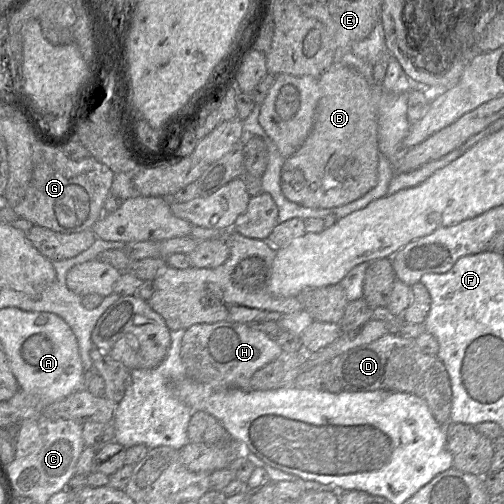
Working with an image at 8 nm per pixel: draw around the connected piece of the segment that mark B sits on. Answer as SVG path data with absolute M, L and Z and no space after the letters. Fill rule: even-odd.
M334 62L319 78L319 86L321 96L318 101L315 119L311 132L301 145L301 147L291 156L285 158L280 175L280 187L283 195L289 201L296 203L306 208L333 208L346 205L357 200L365 195L369 190L374 188L378 180L378 162L379 162L379 147L378 147L378 118L376 111L371 102L371 85L355 70L343 64ZM328 161L333 161L333 166L327 167Z

